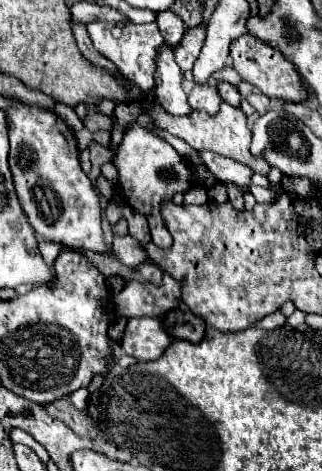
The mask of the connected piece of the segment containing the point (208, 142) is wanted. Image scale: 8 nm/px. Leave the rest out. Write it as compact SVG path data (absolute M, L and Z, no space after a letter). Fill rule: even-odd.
M156 101L150 105L148 115L152 117L152 123L180 139L184 139L188 145L192 145L198 151L214 151L218 155L226 155L232 157L236 161L244 161L246 165L250 165L256 173L260 175L268 175L270 167L268 163L264 163L264 159L256 159L250 153L250 141L252 141L252 133L246 125L246 115L242 113L242 109L232 107L228 103L220 105L220 111L216 115L208 115L206 111L192 111L192 115L184 115L184 117L174 117L168 115Z

